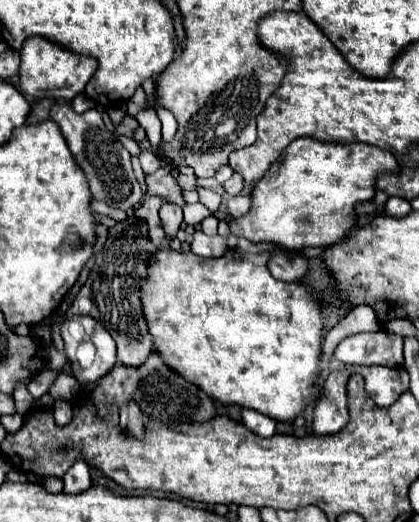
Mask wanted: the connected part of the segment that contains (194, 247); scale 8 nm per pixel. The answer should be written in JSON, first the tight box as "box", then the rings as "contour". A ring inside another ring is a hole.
{"box":[191,231,227,257],"contour":[[[195,231],[191,241],[191,251],[199,257],[221,257],[227,251],[227,243],[221,235],[209,237],[203,231]]]}

